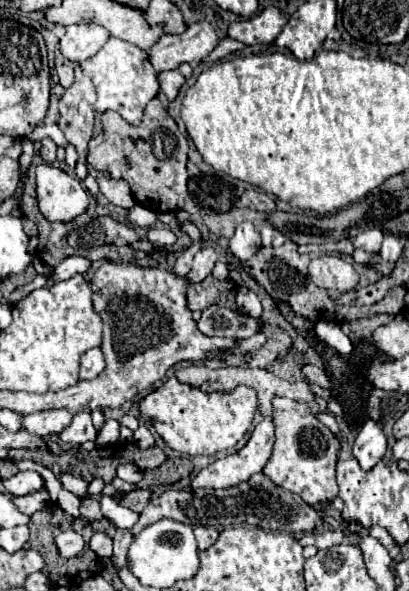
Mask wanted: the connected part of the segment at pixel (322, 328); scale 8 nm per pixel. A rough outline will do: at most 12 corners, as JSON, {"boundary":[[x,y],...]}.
{"boundary":[[318,321],[316,335],[344,357],[352,341],[334,321]]}

